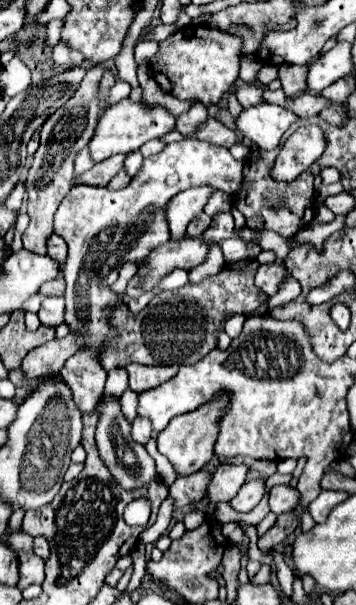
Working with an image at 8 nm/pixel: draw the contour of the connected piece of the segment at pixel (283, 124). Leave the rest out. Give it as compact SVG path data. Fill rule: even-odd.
M260 102L250 108L244 108L240 116L234 120L238 132L254 142L262 150L274 150L282 138L282 134L288 130L292 122L296 122L296 114L278 106Z

